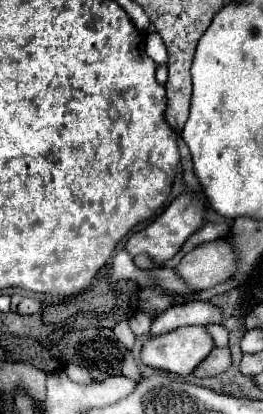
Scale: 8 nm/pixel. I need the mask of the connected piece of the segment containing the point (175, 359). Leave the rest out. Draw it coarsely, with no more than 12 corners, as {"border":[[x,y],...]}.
{"border":[[191,325],[149,337],[141,363],[187,377],[213,339]]}

